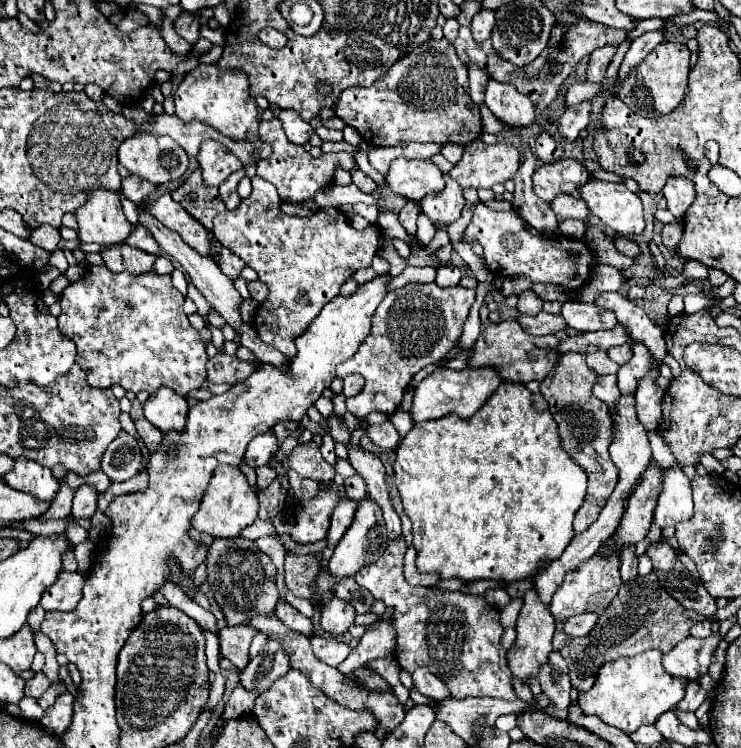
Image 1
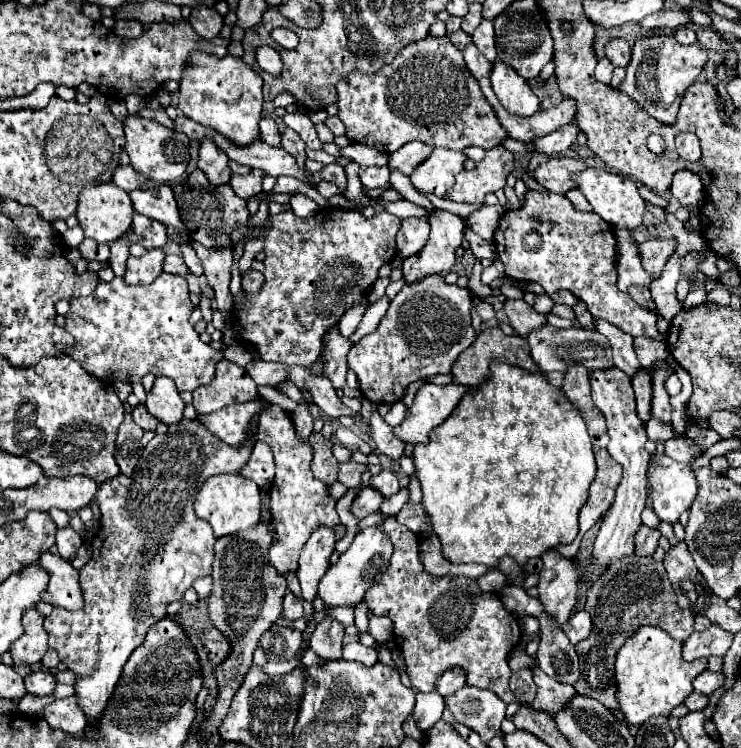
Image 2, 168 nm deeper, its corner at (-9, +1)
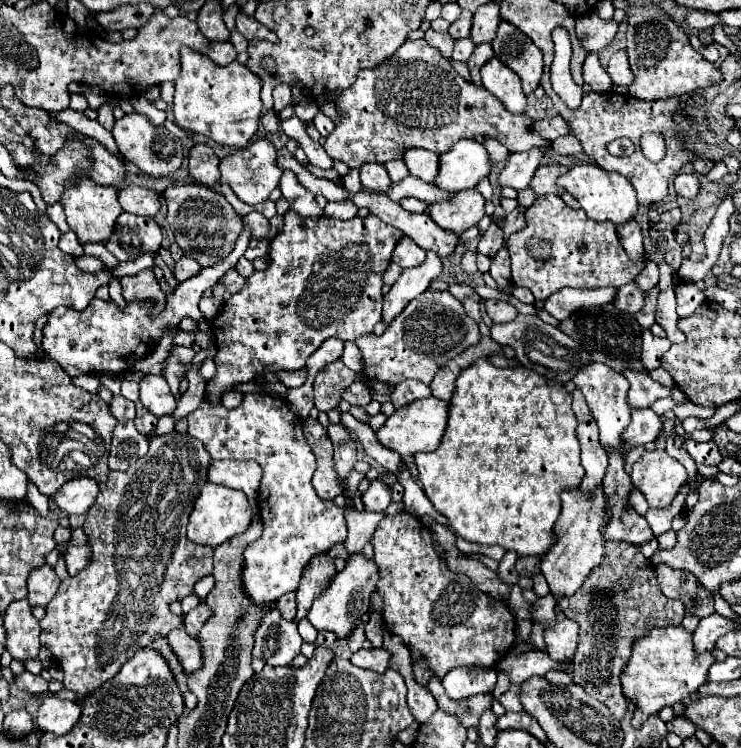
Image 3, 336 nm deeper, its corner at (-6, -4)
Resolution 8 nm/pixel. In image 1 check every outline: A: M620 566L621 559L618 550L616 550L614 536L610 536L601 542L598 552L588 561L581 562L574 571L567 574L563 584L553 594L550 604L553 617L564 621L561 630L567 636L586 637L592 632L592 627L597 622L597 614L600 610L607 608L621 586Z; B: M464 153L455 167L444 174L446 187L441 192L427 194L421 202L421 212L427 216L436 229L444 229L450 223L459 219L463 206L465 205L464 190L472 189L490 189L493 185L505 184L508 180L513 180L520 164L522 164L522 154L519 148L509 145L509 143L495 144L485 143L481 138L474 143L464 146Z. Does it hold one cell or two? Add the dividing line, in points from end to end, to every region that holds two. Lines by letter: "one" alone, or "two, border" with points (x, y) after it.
A: two, border (596, 614), (591, 611), (579, 612), (573, 614), (564, 622)
B: two, border (447, 176), (455, 182), (463, 190)

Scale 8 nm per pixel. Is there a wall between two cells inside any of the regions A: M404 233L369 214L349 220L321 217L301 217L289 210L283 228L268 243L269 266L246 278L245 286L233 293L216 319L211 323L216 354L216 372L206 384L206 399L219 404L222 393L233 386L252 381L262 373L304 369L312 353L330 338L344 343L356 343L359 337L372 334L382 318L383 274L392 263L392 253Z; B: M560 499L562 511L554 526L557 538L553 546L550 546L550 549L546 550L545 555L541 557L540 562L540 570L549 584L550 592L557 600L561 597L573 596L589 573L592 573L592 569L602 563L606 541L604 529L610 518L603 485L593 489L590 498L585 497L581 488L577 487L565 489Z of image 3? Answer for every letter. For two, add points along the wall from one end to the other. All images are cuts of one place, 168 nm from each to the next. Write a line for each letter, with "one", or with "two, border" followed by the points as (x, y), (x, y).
A: one
B: one

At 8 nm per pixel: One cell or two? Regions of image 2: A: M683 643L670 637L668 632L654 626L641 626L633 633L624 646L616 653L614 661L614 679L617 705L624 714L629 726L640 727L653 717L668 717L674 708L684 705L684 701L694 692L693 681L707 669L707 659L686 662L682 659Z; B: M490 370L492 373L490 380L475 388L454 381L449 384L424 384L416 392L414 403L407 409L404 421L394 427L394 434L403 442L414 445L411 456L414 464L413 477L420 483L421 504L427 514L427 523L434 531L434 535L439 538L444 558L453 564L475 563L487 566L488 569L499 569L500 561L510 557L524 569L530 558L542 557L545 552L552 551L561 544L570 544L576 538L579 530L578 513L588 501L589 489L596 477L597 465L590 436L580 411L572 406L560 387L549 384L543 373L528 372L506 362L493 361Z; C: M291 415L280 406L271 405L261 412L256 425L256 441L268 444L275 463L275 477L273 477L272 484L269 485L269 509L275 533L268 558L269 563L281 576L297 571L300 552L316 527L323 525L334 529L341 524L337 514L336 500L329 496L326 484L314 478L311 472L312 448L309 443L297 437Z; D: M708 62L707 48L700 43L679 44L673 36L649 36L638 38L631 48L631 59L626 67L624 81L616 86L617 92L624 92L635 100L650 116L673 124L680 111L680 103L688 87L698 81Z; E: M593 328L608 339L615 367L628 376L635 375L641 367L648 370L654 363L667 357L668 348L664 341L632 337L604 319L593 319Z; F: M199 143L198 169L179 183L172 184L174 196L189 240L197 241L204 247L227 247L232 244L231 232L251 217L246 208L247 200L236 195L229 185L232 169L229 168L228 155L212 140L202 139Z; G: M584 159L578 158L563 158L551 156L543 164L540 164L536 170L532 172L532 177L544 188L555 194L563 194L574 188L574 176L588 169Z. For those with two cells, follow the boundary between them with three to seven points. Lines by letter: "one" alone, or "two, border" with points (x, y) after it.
A: one
B: two, border (474, 390), (467, 393), (448, 417), (428, 433), (425, 443), (414, 445)
C: one
D: one
E: two, border (633, 337), (632, 349), (641, 366)
F: two, border (198, 169), (213, 185), (228, 184)
G: one

